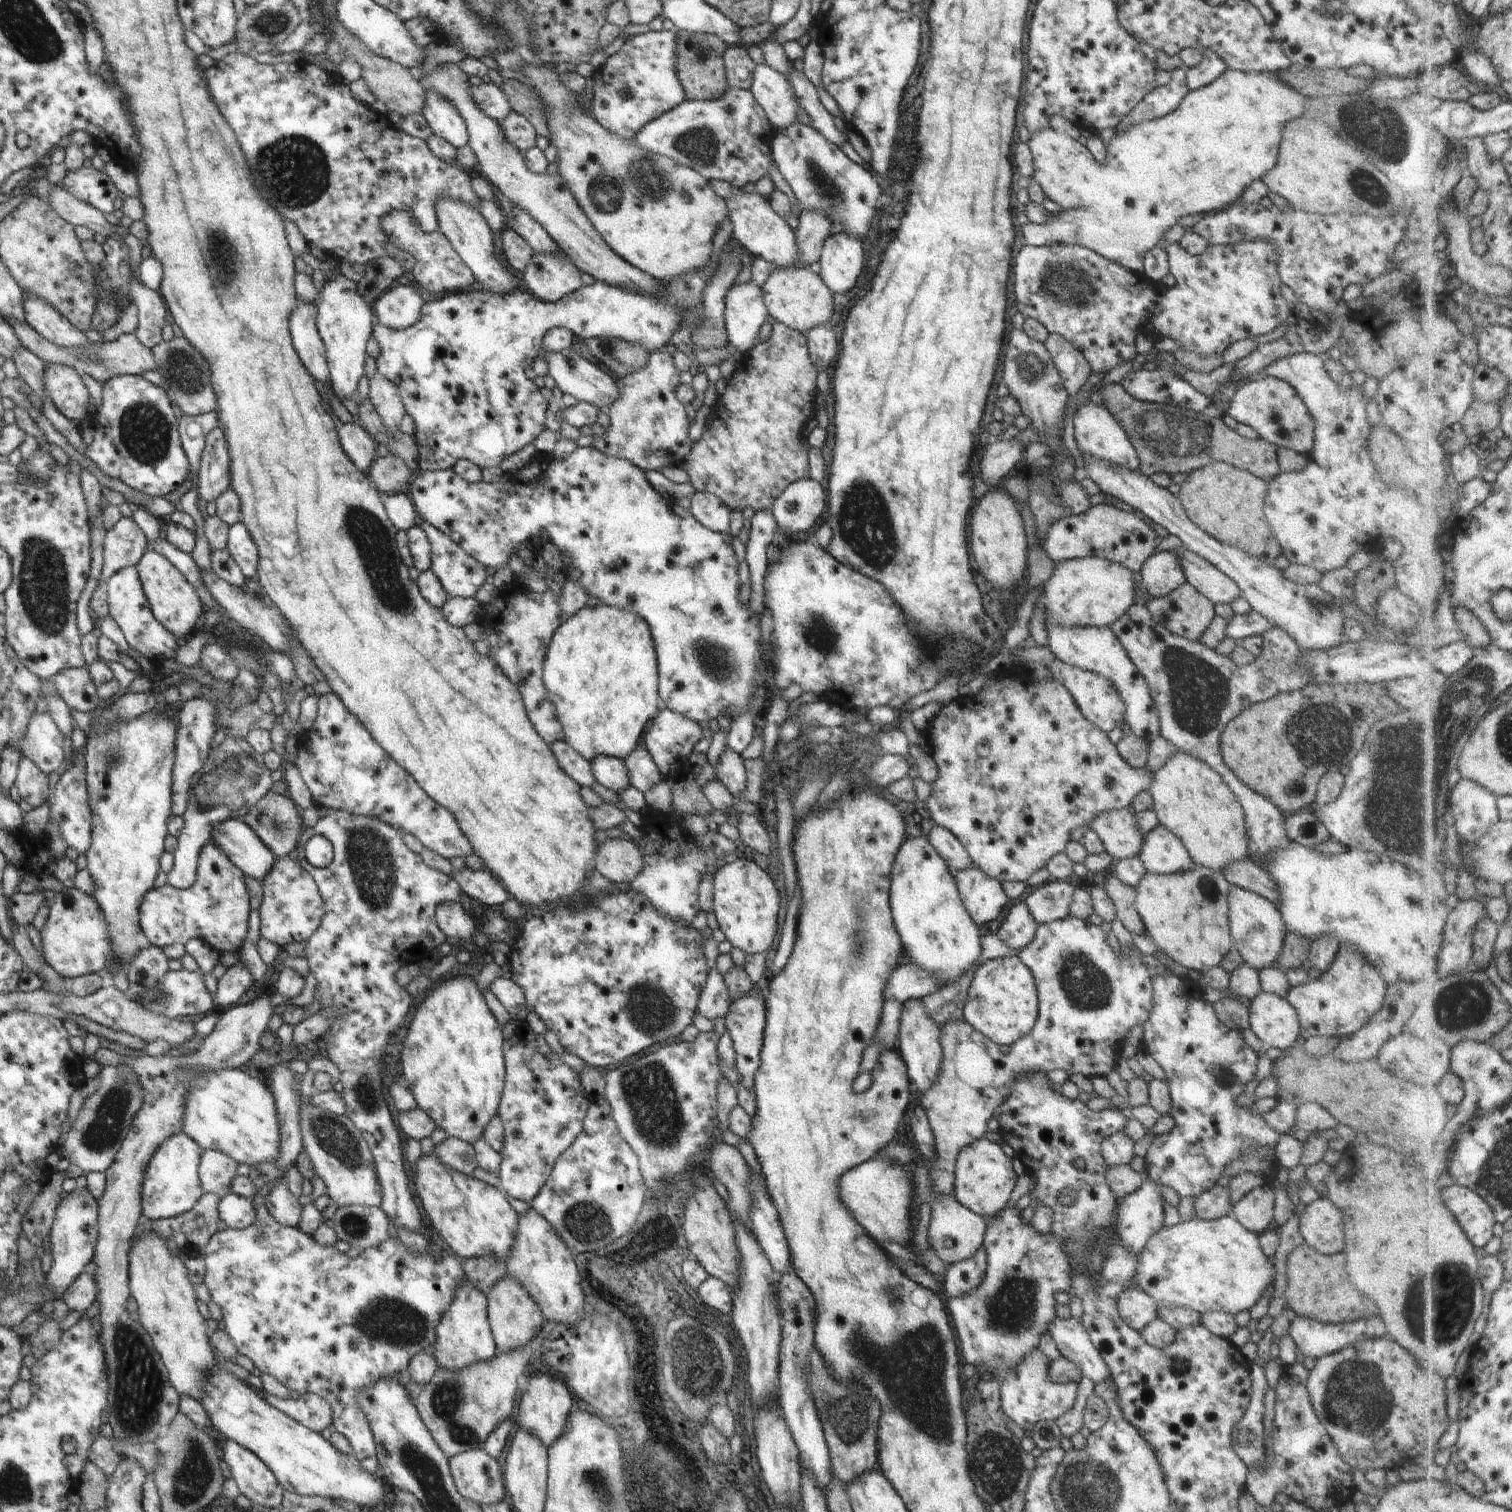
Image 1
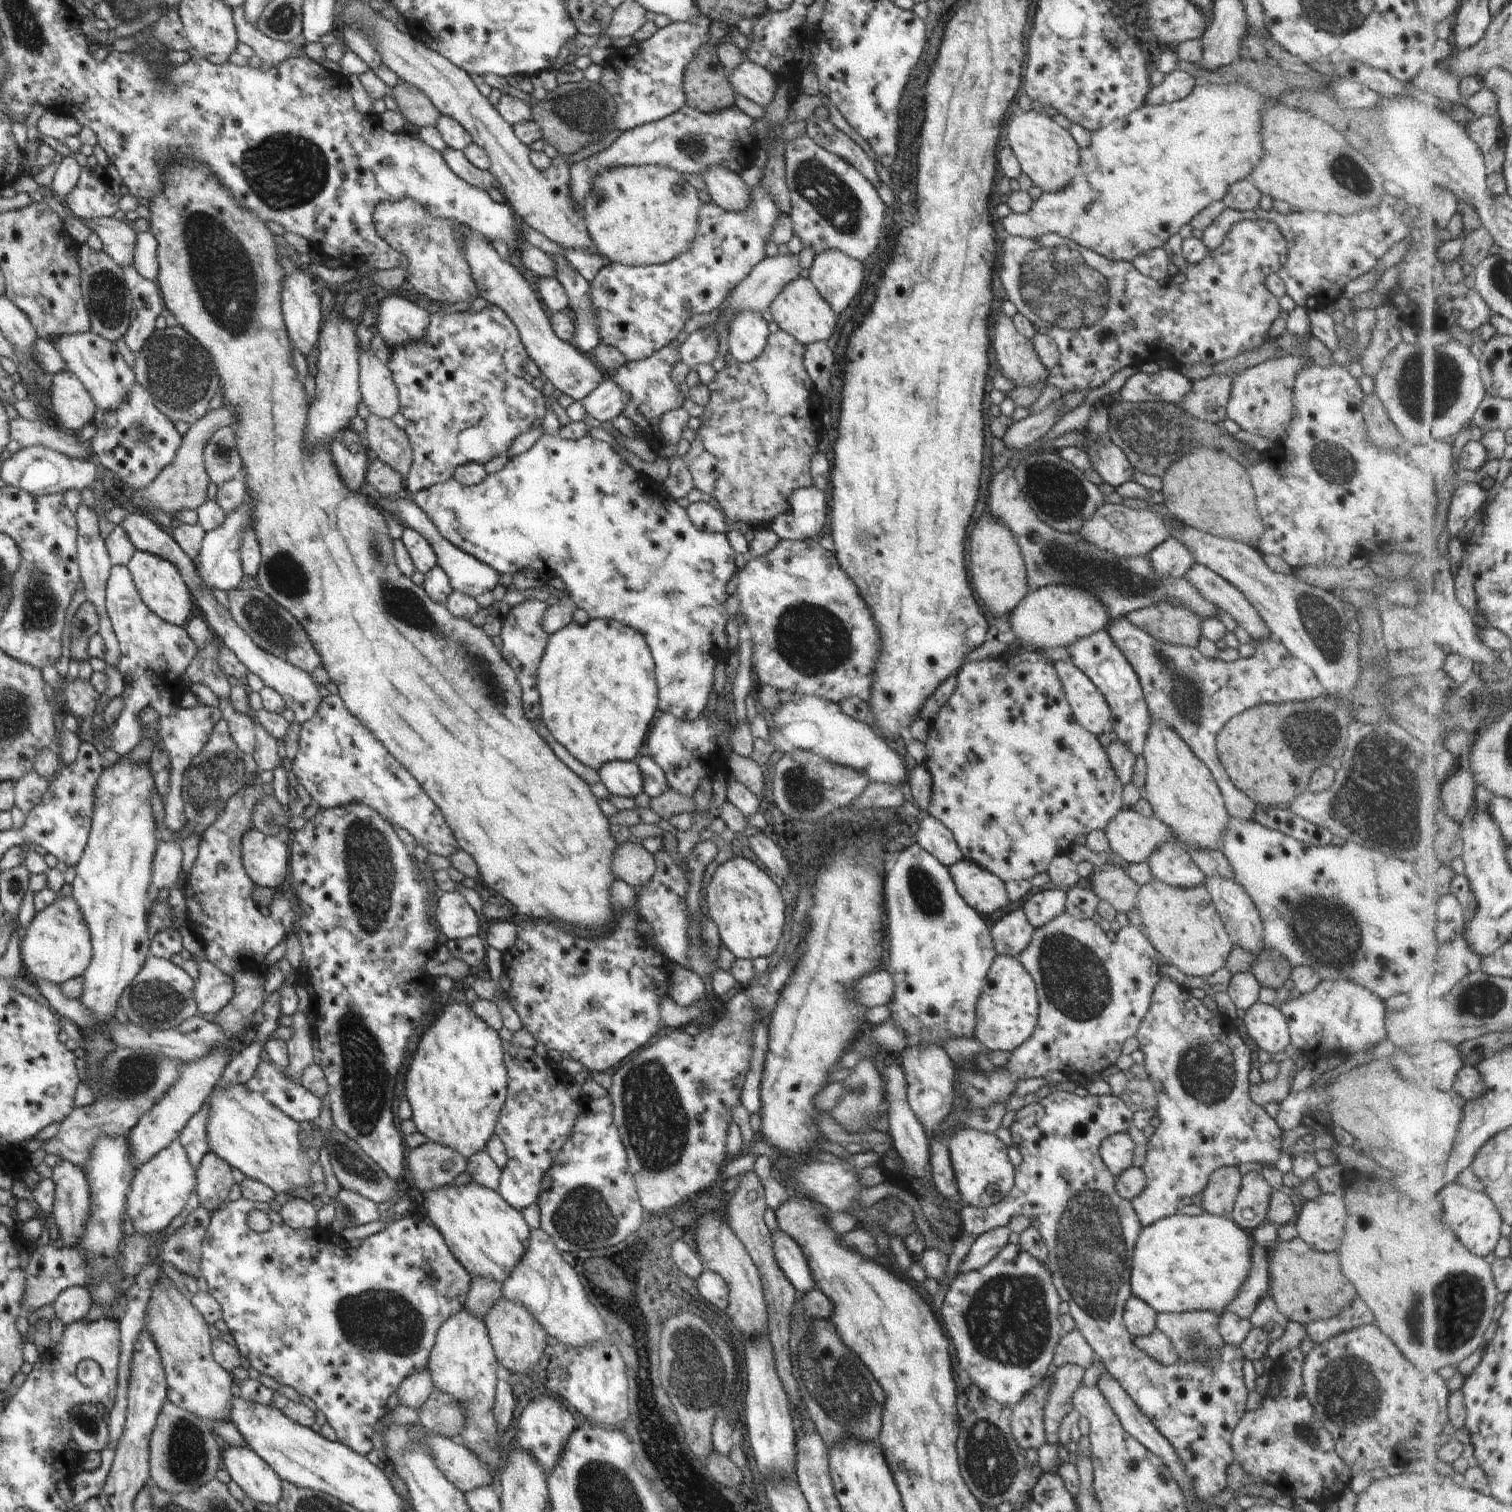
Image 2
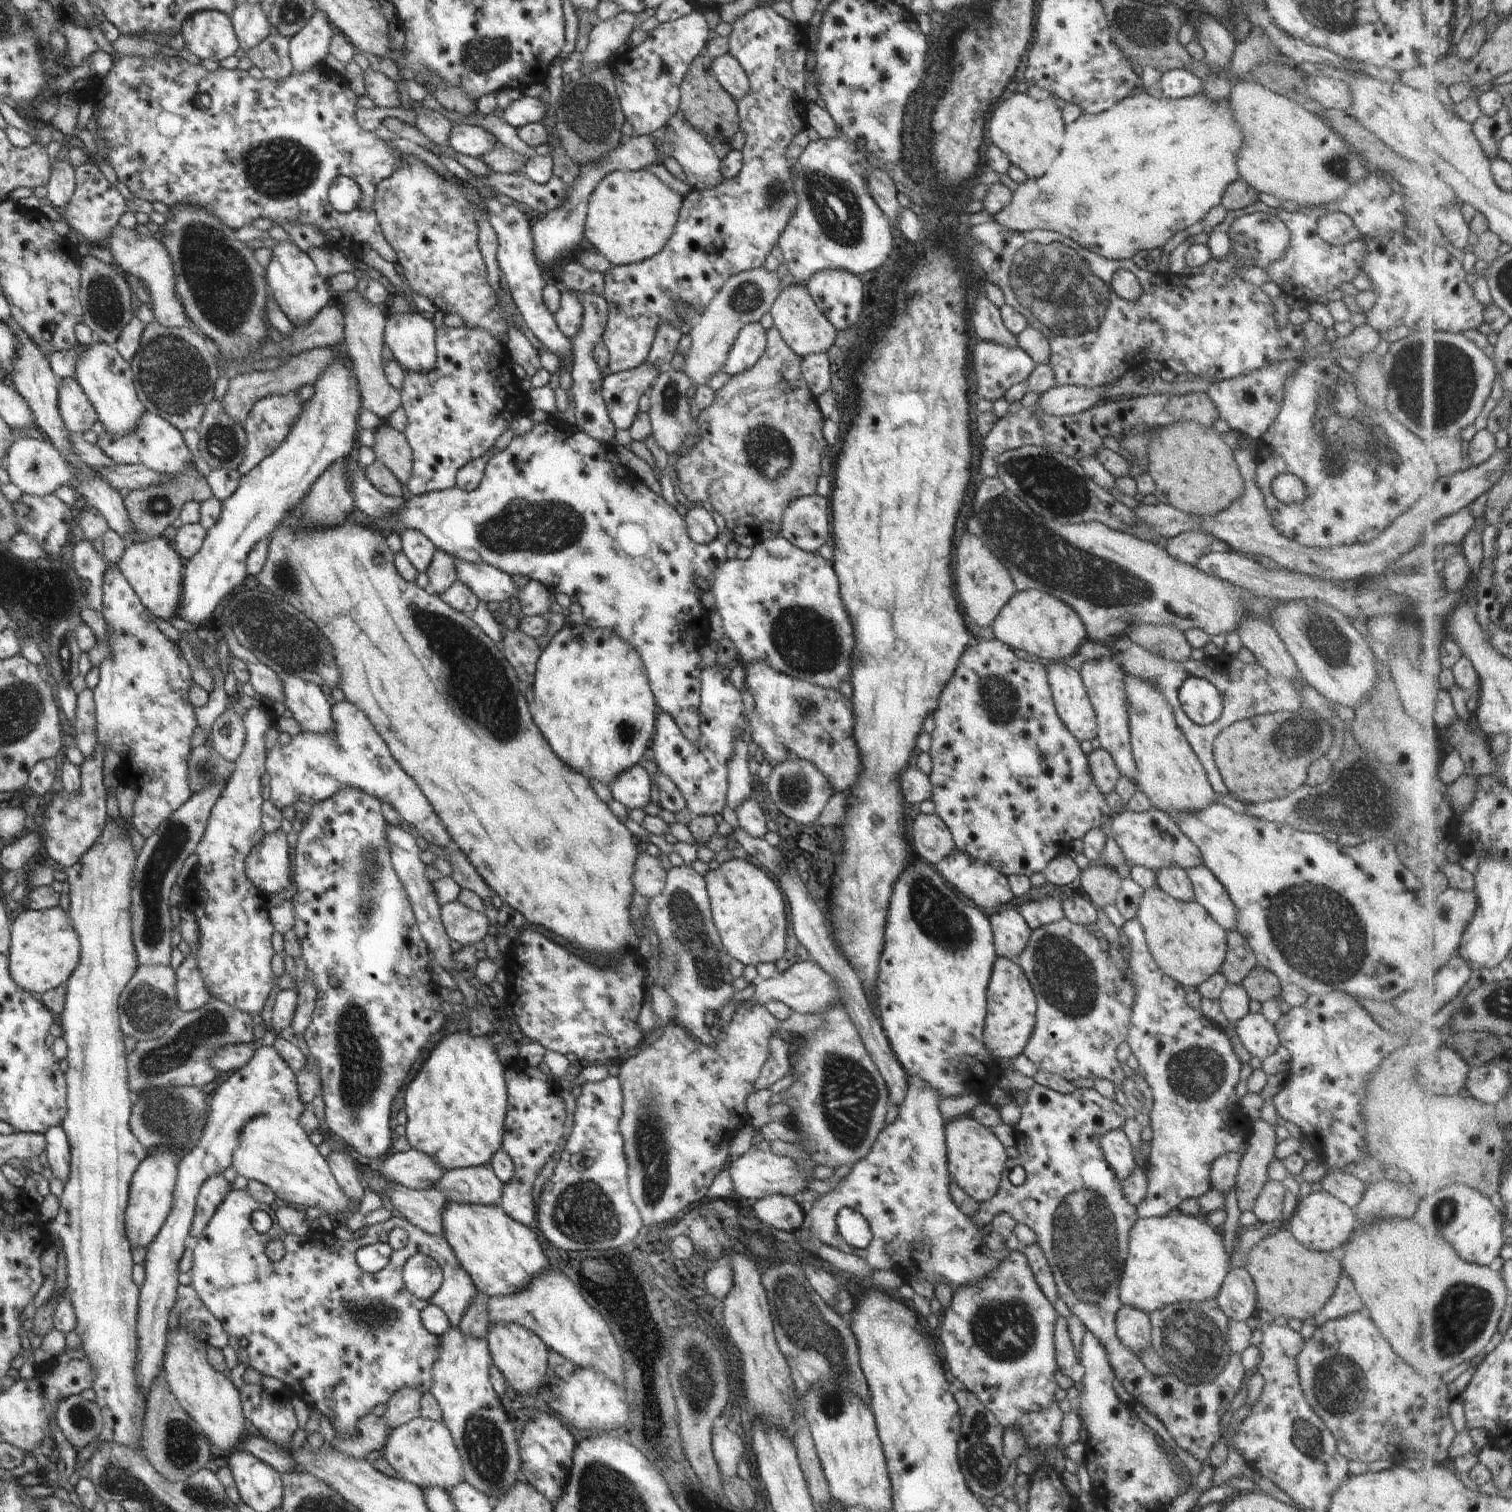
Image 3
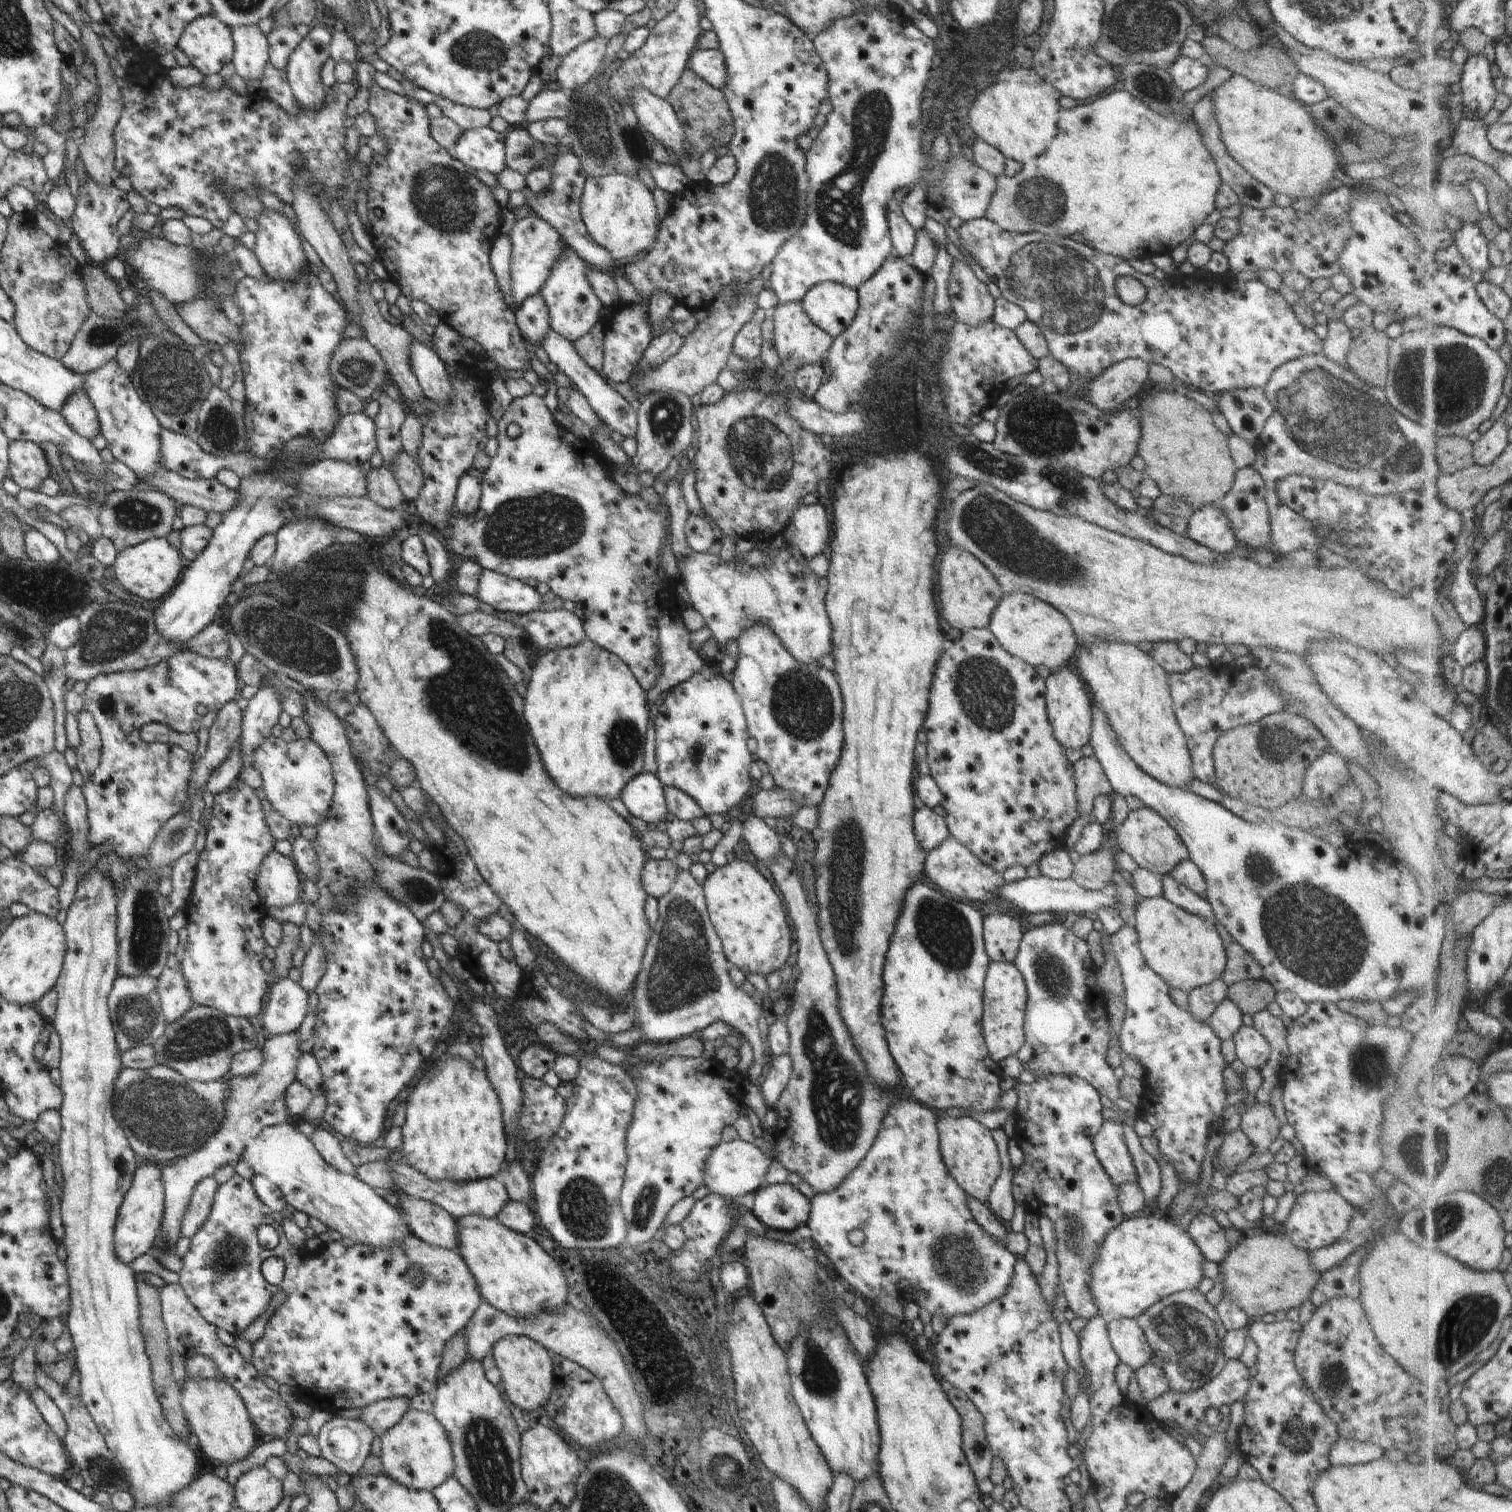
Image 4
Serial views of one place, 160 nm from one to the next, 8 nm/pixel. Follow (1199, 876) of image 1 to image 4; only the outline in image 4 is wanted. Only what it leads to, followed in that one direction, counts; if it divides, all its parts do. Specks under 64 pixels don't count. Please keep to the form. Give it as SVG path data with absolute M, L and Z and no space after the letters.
M1163 896L1141 900L1135 918L1138 944L1148 966L1170 987L1188 992L1221 978L1228 957L1222 937L1209 920L1182 910Z

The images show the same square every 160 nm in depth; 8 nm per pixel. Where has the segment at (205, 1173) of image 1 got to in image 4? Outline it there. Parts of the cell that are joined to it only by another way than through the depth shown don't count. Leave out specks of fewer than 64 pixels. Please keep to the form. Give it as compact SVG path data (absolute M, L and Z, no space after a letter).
M214 1177L200 1180L194 1187L190 1204L182 1219L181 1236L192 1238L206 1222L219 1184Z

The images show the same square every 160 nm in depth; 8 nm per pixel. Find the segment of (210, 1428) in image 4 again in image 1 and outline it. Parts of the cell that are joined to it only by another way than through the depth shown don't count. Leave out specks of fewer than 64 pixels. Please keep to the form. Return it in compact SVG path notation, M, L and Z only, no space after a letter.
M144 1229L133 1238L128 1260L129 1287L138 1304L138 1321L151 1336L154 1348L168 1369L170 1384L180 1397L191 1396L201 1402L201 1384L219 1363L208 1342L207 1320L198 1311L188 1269L178 1253L171 1253L166 1247L166 1239L154 1229Z

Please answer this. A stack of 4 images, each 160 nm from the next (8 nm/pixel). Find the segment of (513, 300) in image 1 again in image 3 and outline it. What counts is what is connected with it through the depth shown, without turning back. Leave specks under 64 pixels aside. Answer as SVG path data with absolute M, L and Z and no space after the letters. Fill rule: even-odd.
M760 4L748 11L731 27L731 35L727 38L729 54L742 65L751 84L747 96L736 101L740 131L746 134L746 142L741 150L742 168L734 178L722 181L717 187L703 191L693 188L690 194L683 196L675 233L658 254L641 263L612 265L603 274L605 287L601 296L609 308L607 325L601 338L609 350L609 363L604 373L631 371L644 364L657 329L662 325L680 324L673 310L676 301L688 302L700 316L731 276L764 267L766 256L778 244L780 233L795 211L797 196L793 185L794 173L791 172L794 162L786 158L786 150L792 138L808 126L804 84L806 58L810 52L809 37L806 29L798 22L778 15L770 4ZM446 327L435 329L437 350L434 368L426 372L405 371L399 390L401 406L407 416L406 437L413 452L413 469L405 486L408 495L423 495L455 487L456 475L468 461L487 456L493 444L510 429L516 416L525 414L528 396L520 390L517 378L510 370L512 362L505 344L495 339L486 329Z

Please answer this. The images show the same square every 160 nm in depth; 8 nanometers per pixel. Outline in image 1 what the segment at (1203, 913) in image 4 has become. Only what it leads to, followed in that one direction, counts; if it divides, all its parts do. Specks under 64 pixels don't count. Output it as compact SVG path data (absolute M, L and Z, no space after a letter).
M1160 824L1143 836L1137 857L1147 871L1159 875L1185 871L1194 864L1182 841Z

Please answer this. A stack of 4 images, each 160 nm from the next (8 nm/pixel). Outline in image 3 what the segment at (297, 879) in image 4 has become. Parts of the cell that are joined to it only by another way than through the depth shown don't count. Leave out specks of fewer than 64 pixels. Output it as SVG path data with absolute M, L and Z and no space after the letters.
M282 827L276 832L265 834L250 849L250 854L245 860L246 876L264 894L276 894L282 892L292 882L292 851L290 844L286 841L287 827Z

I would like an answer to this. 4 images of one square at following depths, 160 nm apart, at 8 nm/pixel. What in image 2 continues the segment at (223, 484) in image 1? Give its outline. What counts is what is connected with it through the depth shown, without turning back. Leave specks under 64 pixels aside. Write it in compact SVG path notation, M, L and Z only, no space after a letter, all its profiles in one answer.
M232 427L219 428L208 439L203 448L203 461L210 482L221 487L225 482L243 468L243 464L235 447L235 432Z

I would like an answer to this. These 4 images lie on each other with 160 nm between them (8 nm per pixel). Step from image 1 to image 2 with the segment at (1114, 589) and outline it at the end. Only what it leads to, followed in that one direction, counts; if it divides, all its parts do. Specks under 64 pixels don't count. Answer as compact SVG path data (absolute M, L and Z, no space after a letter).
M1050 585L1029 592L1010 612L1010 624L1025 649L1066 649L1079 638L1104 631L1112 621L1103 605L1086 589L1076 585Z

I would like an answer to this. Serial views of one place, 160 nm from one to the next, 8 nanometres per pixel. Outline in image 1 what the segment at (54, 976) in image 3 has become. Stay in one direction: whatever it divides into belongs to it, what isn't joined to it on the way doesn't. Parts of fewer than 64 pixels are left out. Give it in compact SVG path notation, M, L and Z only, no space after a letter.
M74 886L57 892L49 909L48 920L41 932L44 960L60 975L79 977L98 973L111 960L112 945L108 927L96 899Z

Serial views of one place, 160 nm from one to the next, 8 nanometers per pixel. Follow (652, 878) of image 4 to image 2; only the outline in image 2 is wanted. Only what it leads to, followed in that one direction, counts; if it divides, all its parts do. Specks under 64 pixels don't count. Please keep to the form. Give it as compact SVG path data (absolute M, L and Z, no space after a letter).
M632 839L618 844L613 850L611 871L616 880L624 880L638 890L645 887L655 873L656 865L652 853L649 853L640 841Z

